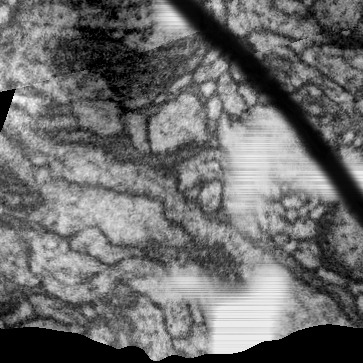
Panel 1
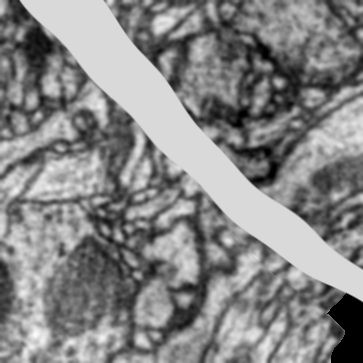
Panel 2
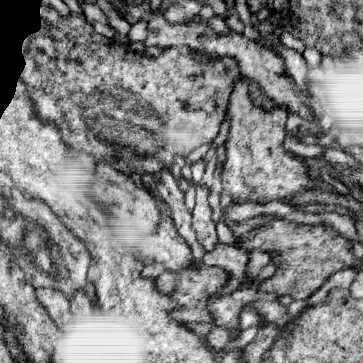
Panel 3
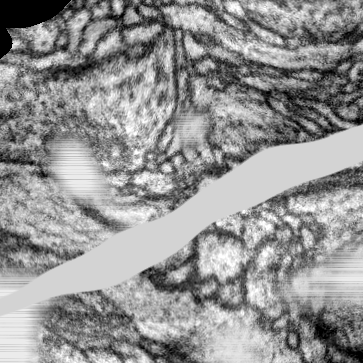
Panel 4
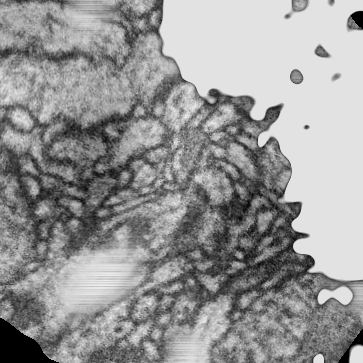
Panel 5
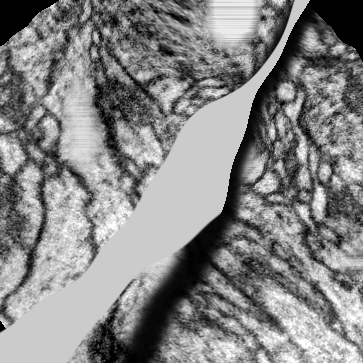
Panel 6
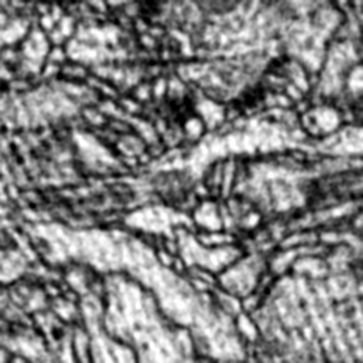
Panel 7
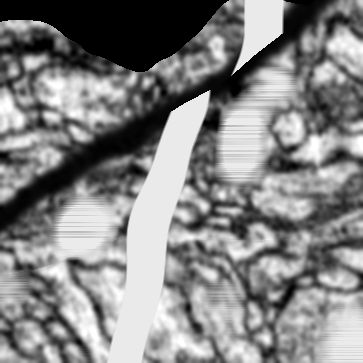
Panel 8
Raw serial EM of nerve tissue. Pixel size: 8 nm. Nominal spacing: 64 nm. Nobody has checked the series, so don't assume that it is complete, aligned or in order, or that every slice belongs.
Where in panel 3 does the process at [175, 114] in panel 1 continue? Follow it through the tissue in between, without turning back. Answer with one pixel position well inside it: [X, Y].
[167, 247]

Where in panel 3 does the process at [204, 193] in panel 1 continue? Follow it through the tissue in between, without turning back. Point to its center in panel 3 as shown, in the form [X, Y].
[166, 282]

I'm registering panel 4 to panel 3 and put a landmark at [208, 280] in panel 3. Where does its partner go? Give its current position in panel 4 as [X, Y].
[256, 267]

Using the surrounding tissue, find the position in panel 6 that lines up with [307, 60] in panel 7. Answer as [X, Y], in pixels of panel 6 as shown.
[354, 208]

